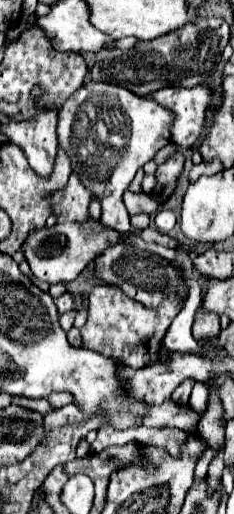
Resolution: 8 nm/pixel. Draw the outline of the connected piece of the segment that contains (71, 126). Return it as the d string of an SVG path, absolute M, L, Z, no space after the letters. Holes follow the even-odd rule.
M86 81L60 107L58 145L72 157L74 173L78 173L94 197L102 201L100 223L104 227L118 233L130 231L130 215L122 203L122 193L128 189L136 171L170 143L170 123L172 113L156 101L138 97L124 87L110 83ZM104 111L108 113L110 123L106 123Z

